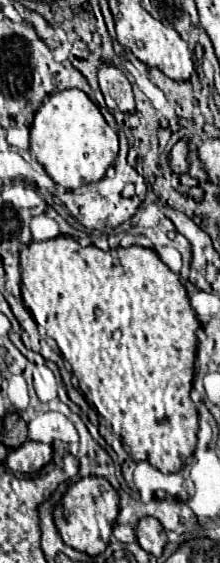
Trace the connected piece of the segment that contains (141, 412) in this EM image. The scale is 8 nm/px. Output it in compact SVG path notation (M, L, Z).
M55 237L49 241L31 241L29 245L25 245L21 249L21 281L23 281L23 301L27 305L27 309L31 311L33 319L37 321L39 327L43 327L47 331L47 335L51 339L55 339L55 343L61 349L61 355L65 357L65 361L71 363L73 367L73 375L85 383L85 367L95 367L95 375L99 377L99 381L103 383L103 387L107 389L107 393L119 401L119 407L123 411L123 425L121 425L121 437L123 443L131 449L131 457L133 461L149 461L155 469L159 469L161 473L175 473L179 471L187 459L193 455L195 445L197 445L197 431L199 431L199 423L197 423L197 409L195 403L191 401L189 393L193 387L193 361L195 361L195 351L197 351L197 315L193 311L193 307L187 301L187 291L179 281L179 275L175 275L153 249L147 247L117 247L115 251L101 251L95 245L87 245L81 247L73 237Z

